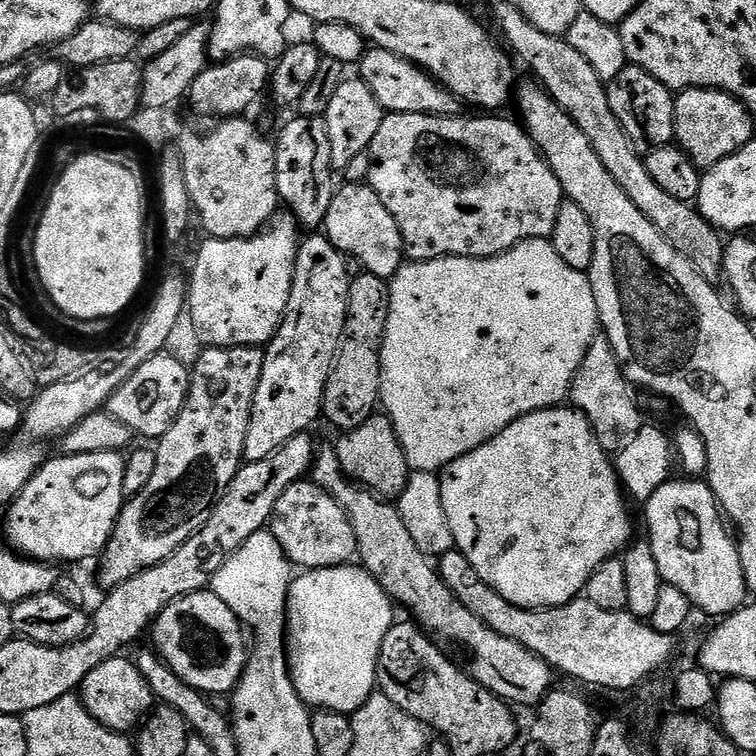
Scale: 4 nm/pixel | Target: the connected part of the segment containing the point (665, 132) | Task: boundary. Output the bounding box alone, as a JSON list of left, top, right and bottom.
[606,66,676,154]

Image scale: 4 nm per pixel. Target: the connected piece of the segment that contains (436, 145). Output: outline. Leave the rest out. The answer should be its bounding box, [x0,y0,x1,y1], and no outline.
[366,112,566,261]

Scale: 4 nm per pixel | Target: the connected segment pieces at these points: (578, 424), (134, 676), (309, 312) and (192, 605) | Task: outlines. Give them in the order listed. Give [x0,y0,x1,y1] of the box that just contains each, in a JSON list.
[[439,406,633,608],[78,655,154,734],[244,234,348,462],[151,590,250,694]]

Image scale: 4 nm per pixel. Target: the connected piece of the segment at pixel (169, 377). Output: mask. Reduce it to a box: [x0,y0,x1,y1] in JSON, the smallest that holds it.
[106,350,190,441]

